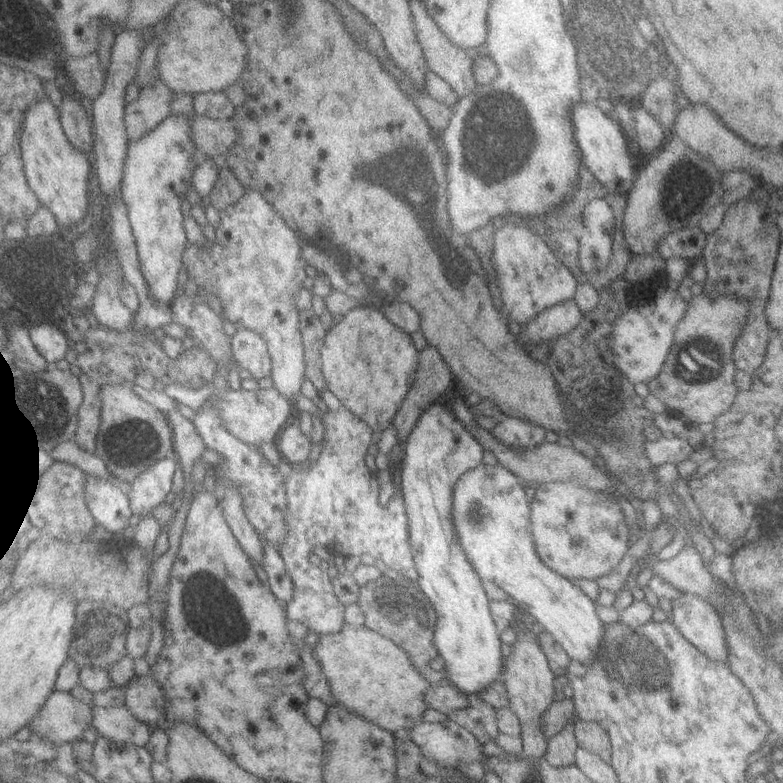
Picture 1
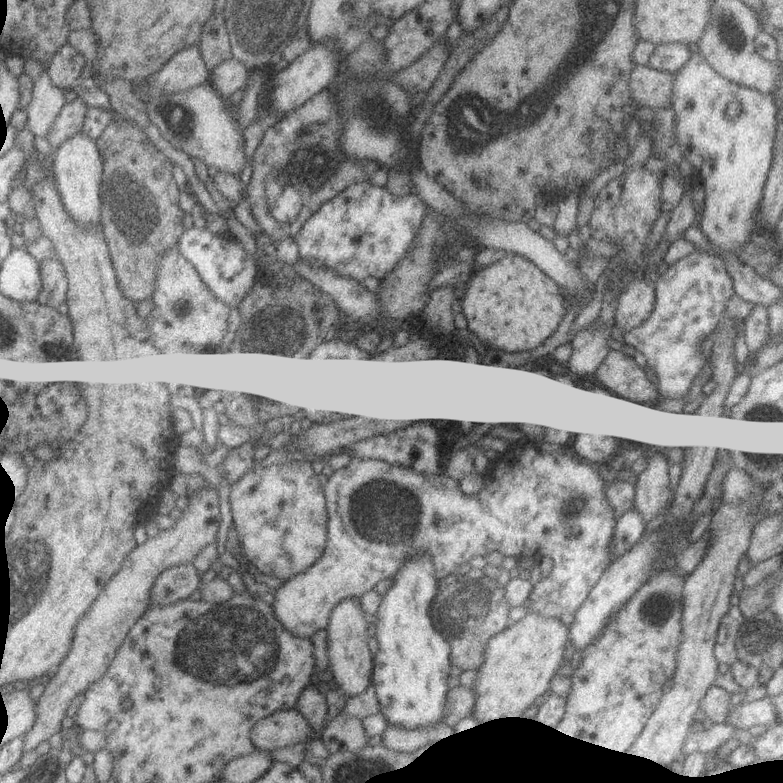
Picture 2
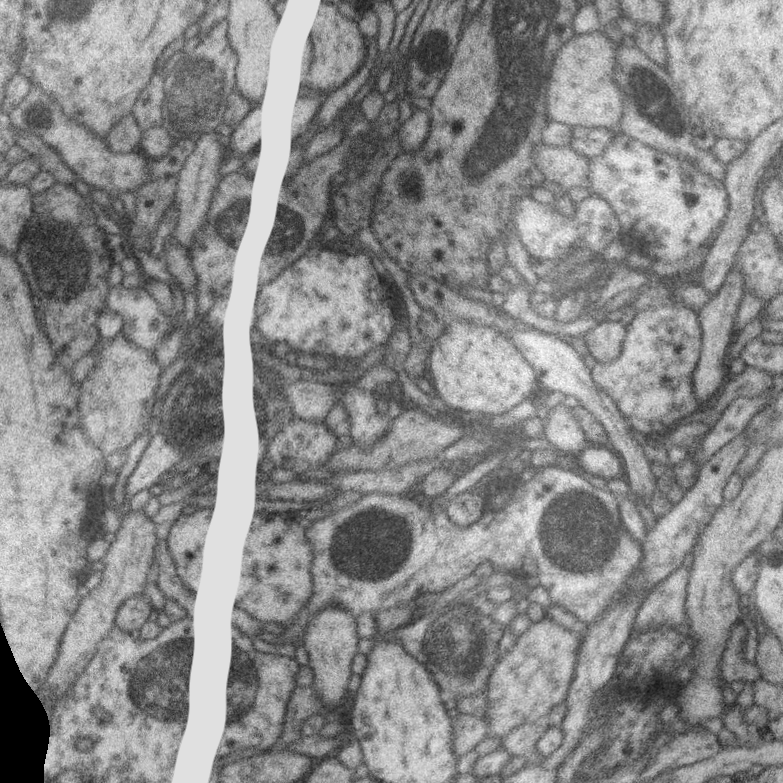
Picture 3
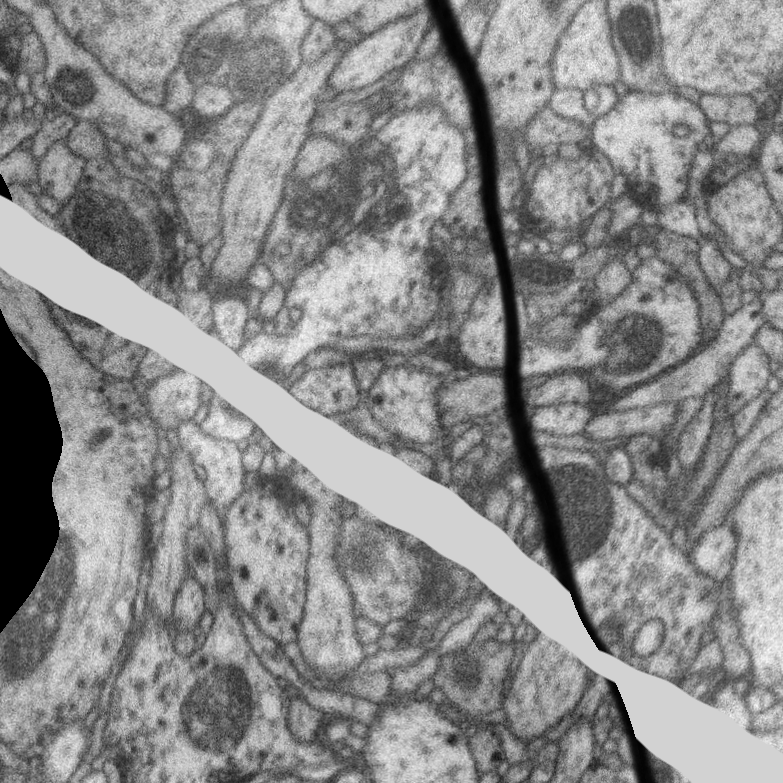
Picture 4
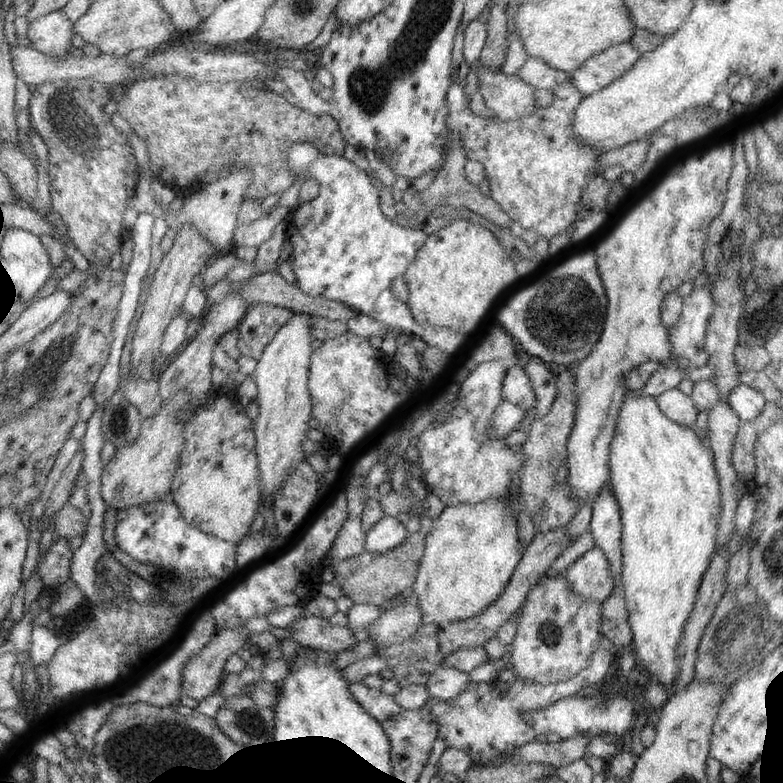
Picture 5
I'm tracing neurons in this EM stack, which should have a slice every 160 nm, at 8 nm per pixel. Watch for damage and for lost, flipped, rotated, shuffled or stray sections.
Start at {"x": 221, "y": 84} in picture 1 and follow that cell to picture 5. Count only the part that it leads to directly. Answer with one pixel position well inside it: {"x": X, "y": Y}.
{"x": 580, "y": 20}

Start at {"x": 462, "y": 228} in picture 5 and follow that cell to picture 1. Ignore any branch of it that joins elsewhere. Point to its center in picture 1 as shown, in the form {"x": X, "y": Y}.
{"x": 372, "y": 371}

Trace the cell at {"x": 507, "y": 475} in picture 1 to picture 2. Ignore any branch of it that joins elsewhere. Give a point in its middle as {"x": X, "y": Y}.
{"x": 381, "y": 514}

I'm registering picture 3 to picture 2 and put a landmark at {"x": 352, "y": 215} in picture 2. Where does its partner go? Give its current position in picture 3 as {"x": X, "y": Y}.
{"x": 318, "y": 276}

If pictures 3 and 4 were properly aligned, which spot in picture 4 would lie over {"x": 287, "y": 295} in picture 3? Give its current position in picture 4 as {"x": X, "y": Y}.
{"x": 326, "y": 274}

